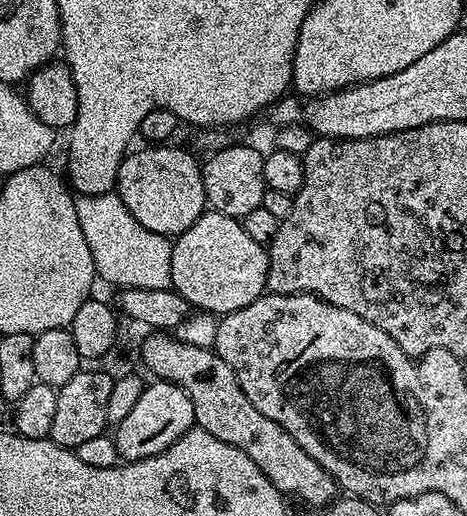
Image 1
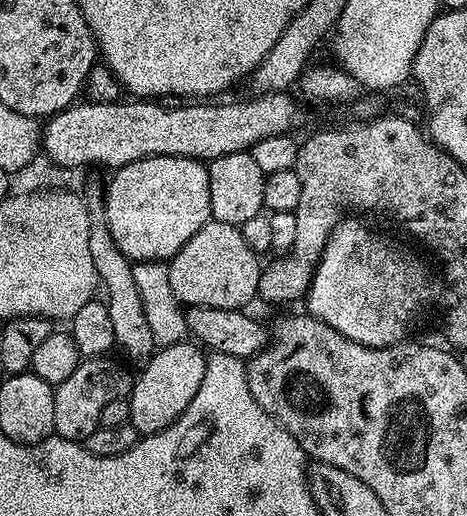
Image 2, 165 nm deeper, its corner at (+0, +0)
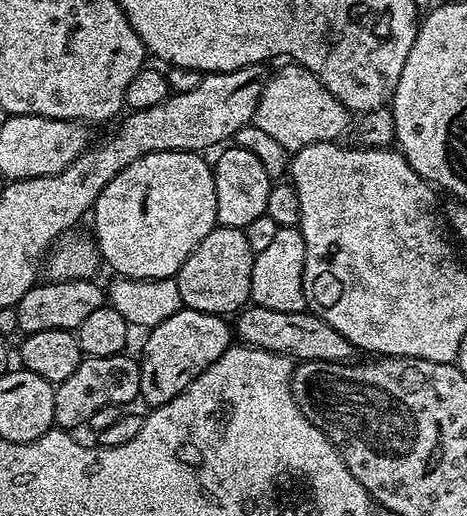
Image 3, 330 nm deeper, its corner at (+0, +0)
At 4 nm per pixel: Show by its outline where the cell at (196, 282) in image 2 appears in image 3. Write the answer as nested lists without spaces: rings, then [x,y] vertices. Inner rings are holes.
[[[217,226],[210,234],[206,234],[206,238],[202,238],[202,242],[198,242],[190,258],[182,262],[174,277],[183,307],[227,317],[228,312],[239,313],[249,303],[254,253],[244,231],[243,228]]]

